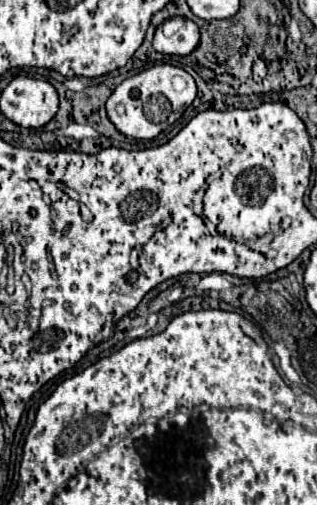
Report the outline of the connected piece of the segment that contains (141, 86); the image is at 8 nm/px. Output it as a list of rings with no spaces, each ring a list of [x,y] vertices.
[[[157,64],[123,80],[107,100],[107,116],[113,126],[127,138],[151,140],[167,126],[171,126],[197,96],[195,80],[183,68],[171,64]]]

